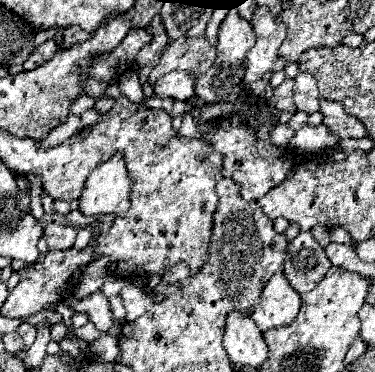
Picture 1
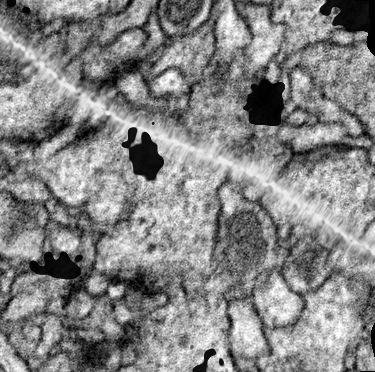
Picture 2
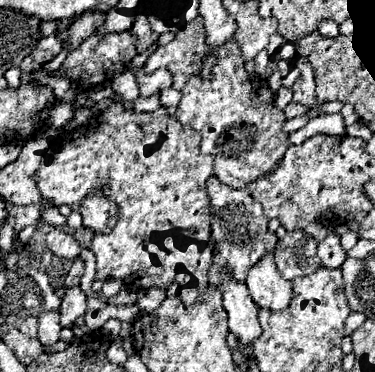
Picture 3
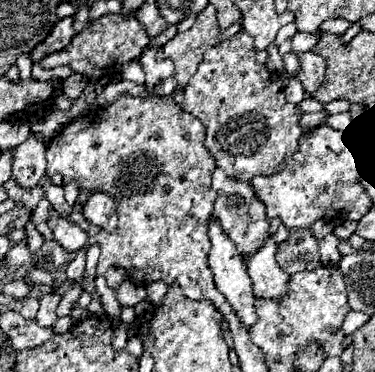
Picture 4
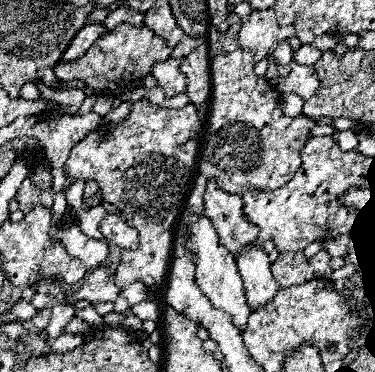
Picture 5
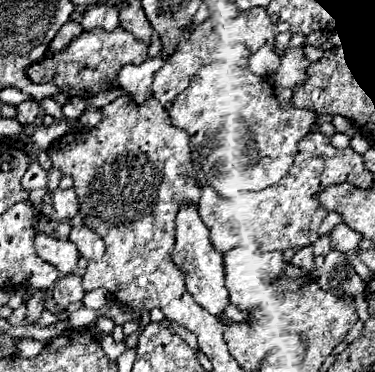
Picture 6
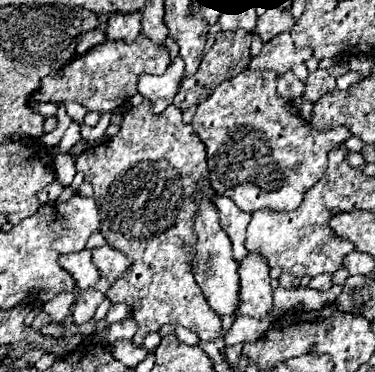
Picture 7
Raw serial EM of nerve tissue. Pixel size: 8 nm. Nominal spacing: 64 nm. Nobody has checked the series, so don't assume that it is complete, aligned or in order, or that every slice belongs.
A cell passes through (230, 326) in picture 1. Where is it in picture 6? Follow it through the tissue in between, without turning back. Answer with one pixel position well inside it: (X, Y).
(202, 266)

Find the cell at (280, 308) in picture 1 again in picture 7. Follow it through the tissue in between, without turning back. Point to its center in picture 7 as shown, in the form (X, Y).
(256, 300)

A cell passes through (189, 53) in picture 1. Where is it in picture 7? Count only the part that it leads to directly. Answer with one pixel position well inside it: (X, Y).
(231, 54)

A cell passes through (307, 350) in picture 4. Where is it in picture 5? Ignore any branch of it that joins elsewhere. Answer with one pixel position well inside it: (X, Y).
(303, 368)

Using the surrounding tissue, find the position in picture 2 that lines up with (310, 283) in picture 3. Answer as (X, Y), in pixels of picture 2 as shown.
(316, 296)

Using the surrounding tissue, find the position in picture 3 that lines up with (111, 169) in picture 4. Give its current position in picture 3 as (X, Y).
(107, 180)

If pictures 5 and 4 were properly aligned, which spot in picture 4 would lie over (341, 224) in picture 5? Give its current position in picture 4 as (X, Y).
(347, 209)

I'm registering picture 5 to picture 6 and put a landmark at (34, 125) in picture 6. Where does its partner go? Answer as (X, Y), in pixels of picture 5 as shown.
(61, 123)

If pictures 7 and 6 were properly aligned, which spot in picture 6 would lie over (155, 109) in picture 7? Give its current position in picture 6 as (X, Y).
(136, 97)

